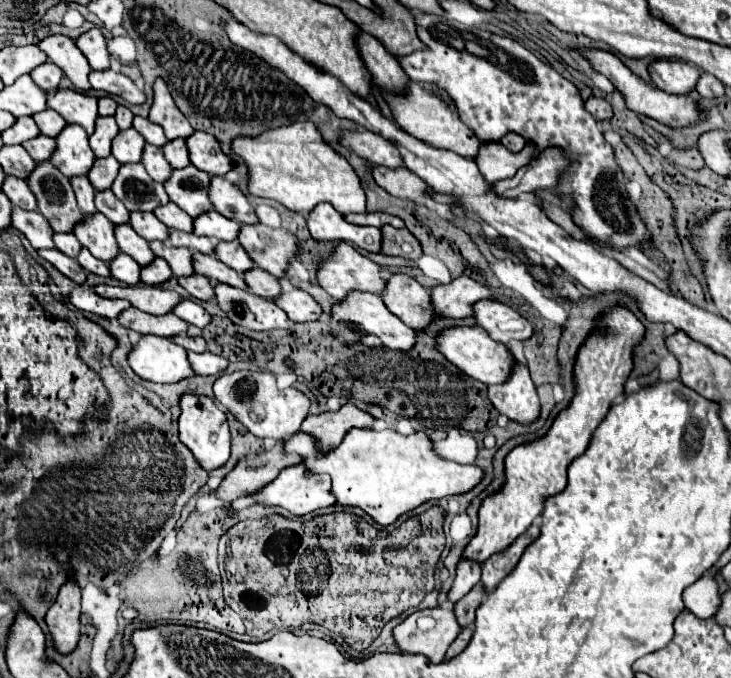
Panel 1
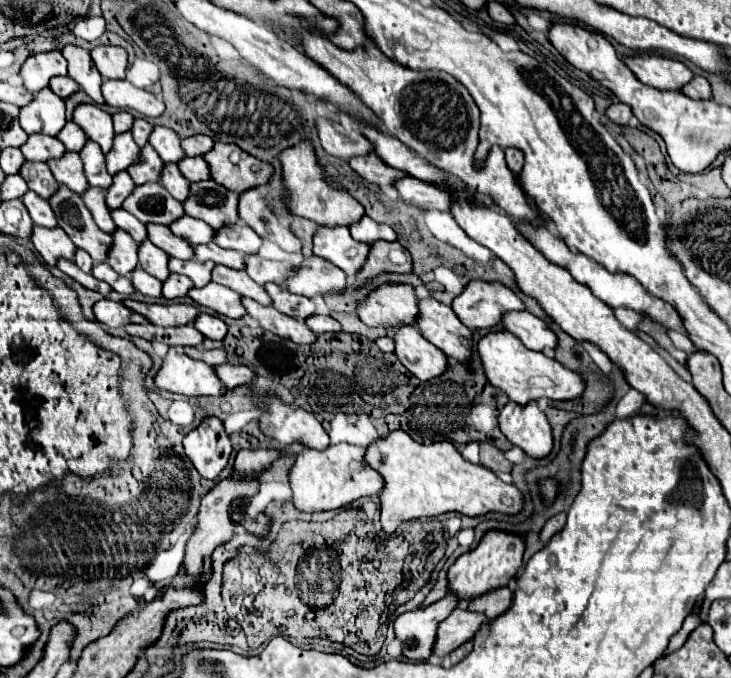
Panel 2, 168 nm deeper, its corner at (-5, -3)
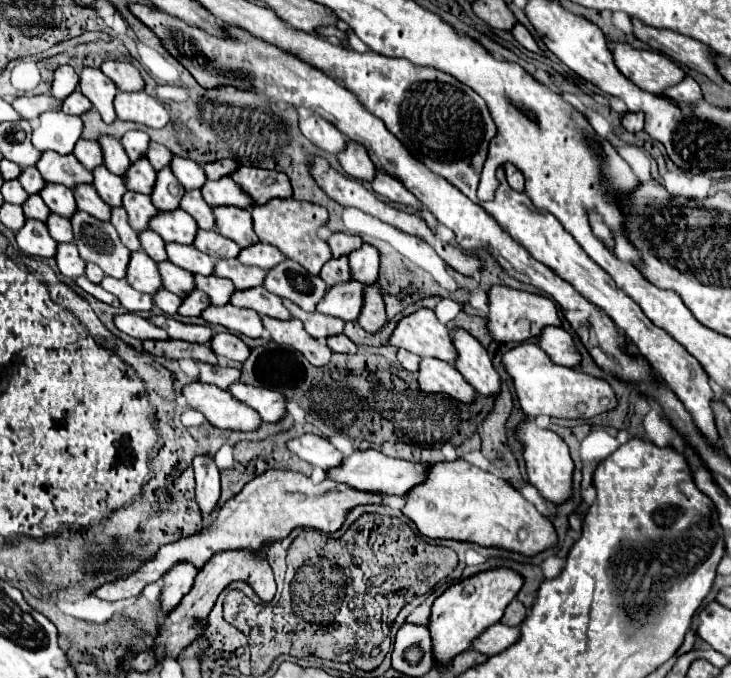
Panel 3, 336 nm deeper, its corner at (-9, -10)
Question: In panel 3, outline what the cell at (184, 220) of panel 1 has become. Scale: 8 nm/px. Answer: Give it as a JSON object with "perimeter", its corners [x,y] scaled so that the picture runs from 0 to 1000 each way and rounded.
{"perimeter":[[[271,339],[271,348],[265,354],[265,363],[295,381],[295,383],[304,383],[304,381],[323,381],[328,375],[328,363],[323,357],[317,357],[315,351],[306,351],[304,345],[298,342],[282,342],[282,339]]]}

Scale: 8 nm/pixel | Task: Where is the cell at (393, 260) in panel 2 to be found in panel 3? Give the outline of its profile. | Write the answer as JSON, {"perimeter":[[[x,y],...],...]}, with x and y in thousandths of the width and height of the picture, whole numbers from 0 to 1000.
{"perimeter":[[[517,419],[501,422],[501,451],[495,454],[495,466],[490,469],[490,478],[503,493],[514,493],[525,484],[528,460],[525,460],[525,445],[523,445]]]}

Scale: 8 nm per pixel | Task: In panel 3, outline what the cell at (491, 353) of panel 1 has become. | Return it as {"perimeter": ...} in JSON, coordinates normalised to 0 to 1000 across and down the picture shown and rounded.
{"perimeter":[[[717,504],[698,519],[689,522],[692,549],[703,560],[706,584],[720,614],[747,611],[752,617],[810,617],[824,608],[840,605],[845,590],[837,569],[815,555],[807,555],[793,546],[782,546],[774,540],[763,540],[752,531],[752,525],[728,504]]]}

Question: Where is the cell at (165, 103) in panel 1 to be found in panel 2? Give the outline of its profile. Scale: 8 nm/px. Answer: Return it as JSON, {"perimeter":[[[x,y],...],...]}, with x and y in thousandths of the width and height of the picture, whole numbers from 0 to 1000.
{"perimeter":[[[263,199],[263,202],[252,202],[246,214],[257,232],[265,232],[265,229],[279,229],[282,223],[287,223],[293,208],[290,202],[282,202],[282,199]]]}

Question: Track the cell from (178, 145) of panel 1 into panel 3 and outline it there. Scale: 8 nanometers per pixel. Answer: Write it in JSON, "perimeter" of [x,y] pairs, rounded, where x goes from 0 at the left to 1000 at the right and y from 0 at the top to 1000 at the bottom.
{"perimeter":[[[309,260],[309,265],[295,265],[295,268],[285,265],[276,277],[276,289],[290,307],[295,307],[295,304],[323,304],[323,307],[339,310],[339,307],[350,304],[347,295],[337,283],[331,283],[331,277],[312,260]]]}

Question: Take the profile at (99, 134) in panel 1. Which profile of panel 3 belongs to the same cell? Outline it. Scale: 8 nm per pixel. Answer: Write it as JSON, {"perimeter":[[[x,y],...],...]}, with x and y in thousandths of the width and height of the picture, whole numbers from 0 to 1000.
{"perimeter":[[[189,236],[189,242],[178,245],[178,254],[172,257],[172,277],[192,286],[208,286],[208,277],[213,271],[213,251],[202,236]]]}

